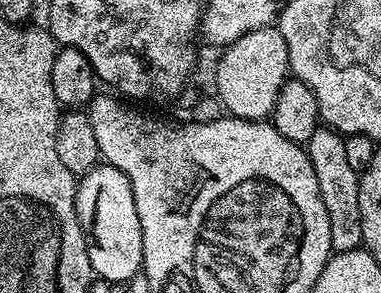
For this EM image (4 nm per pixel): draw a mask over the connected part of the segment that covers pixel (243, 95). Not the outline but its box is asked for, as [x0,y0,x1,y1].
[215,26,289,120]

